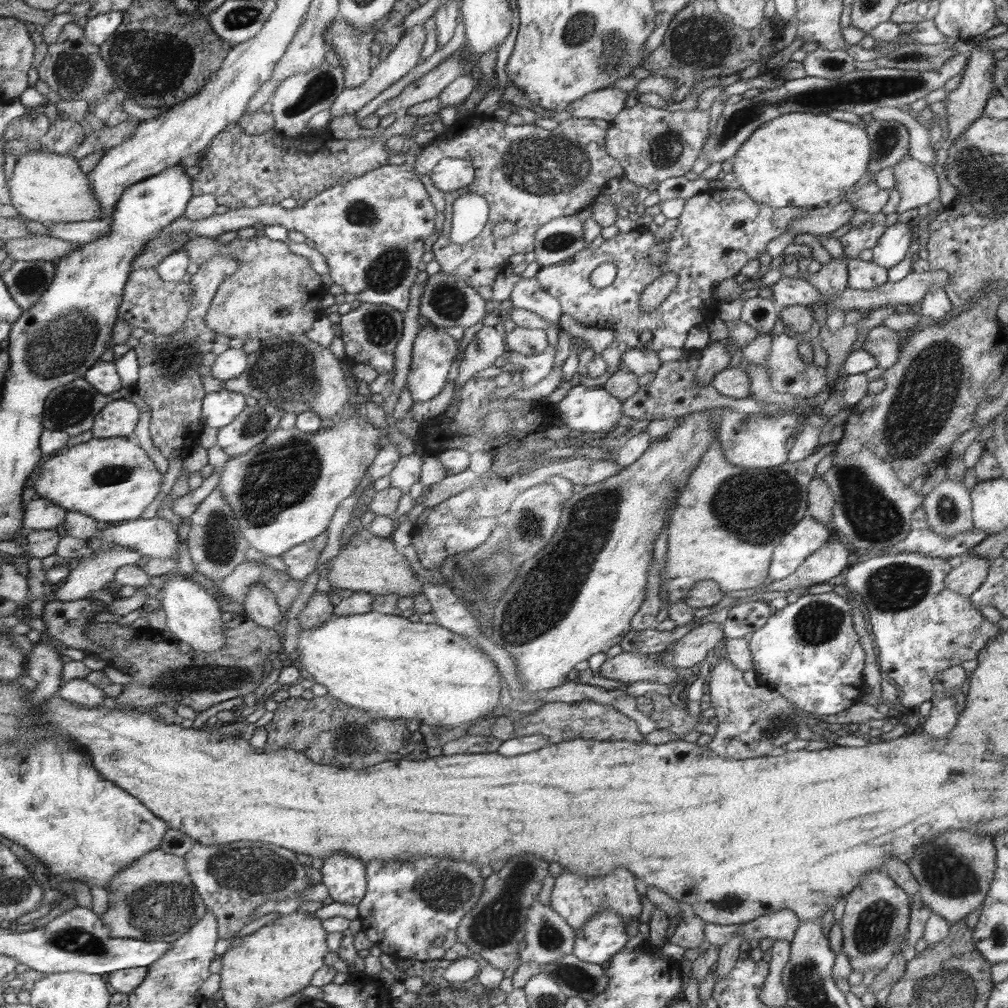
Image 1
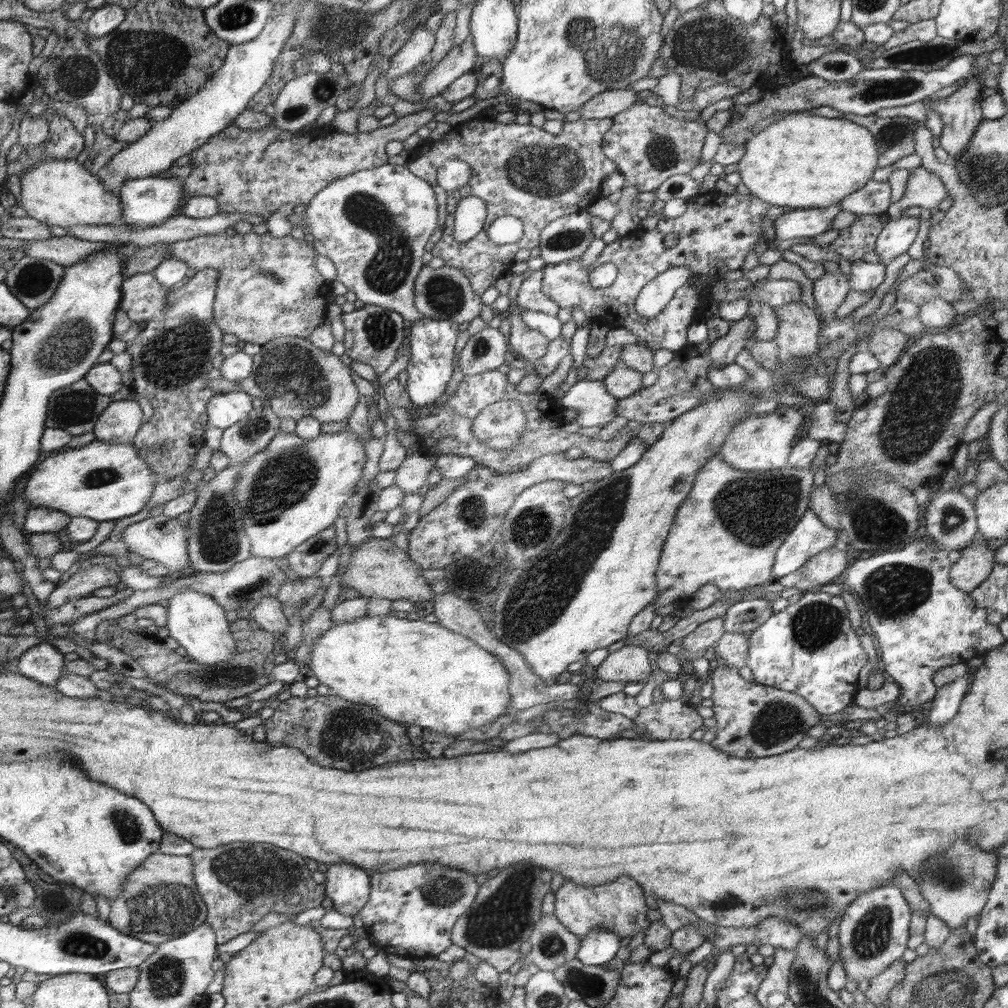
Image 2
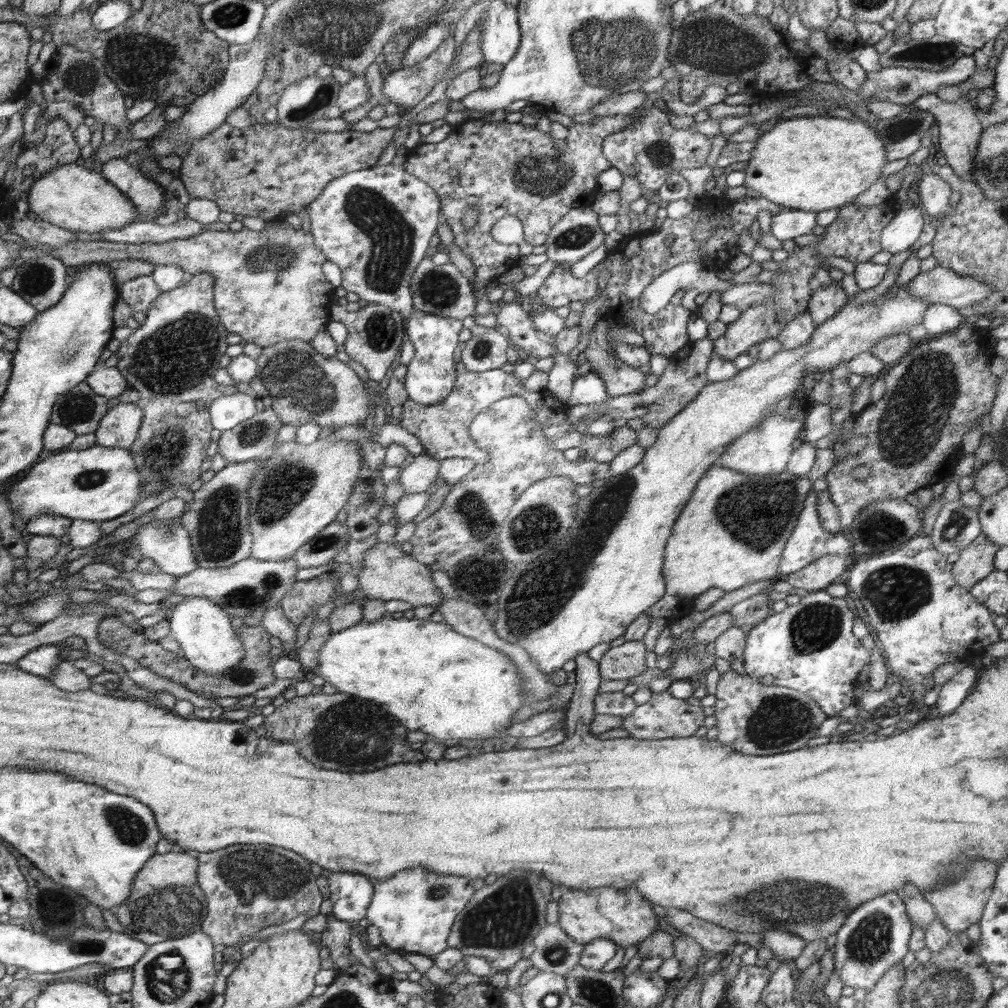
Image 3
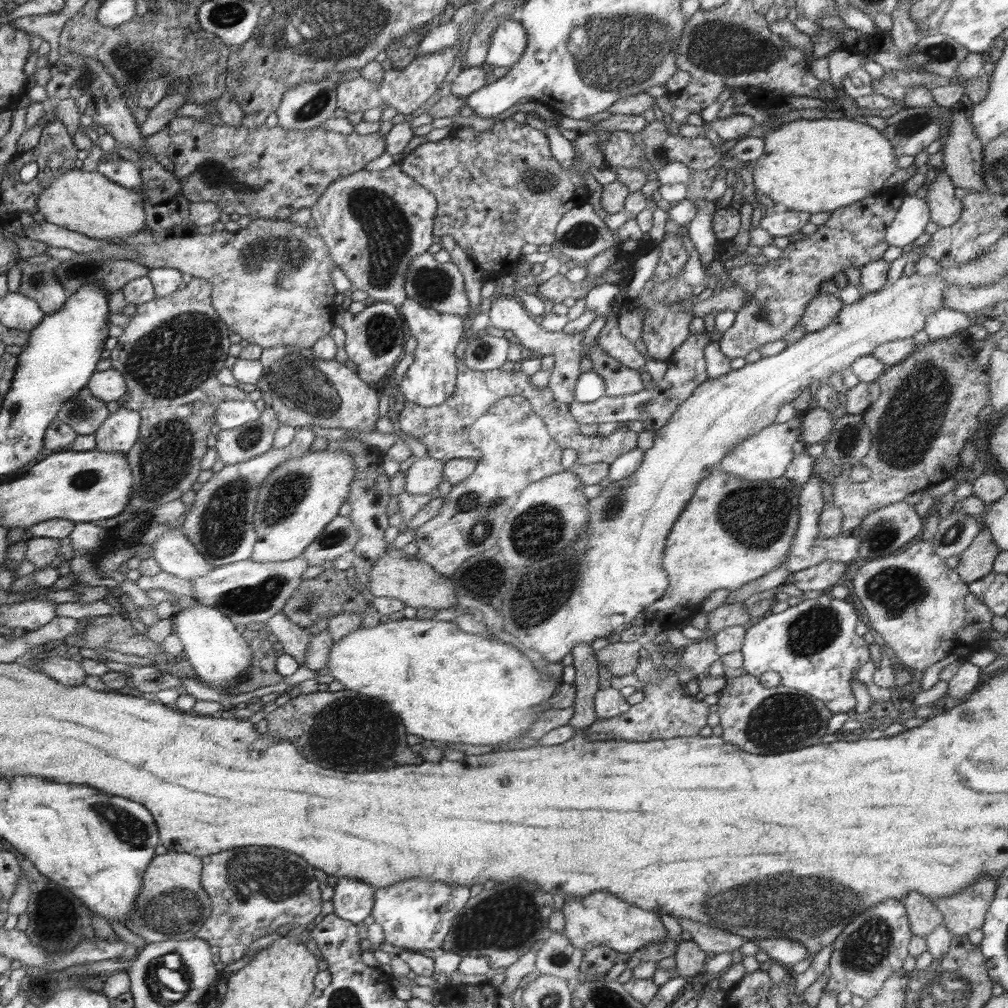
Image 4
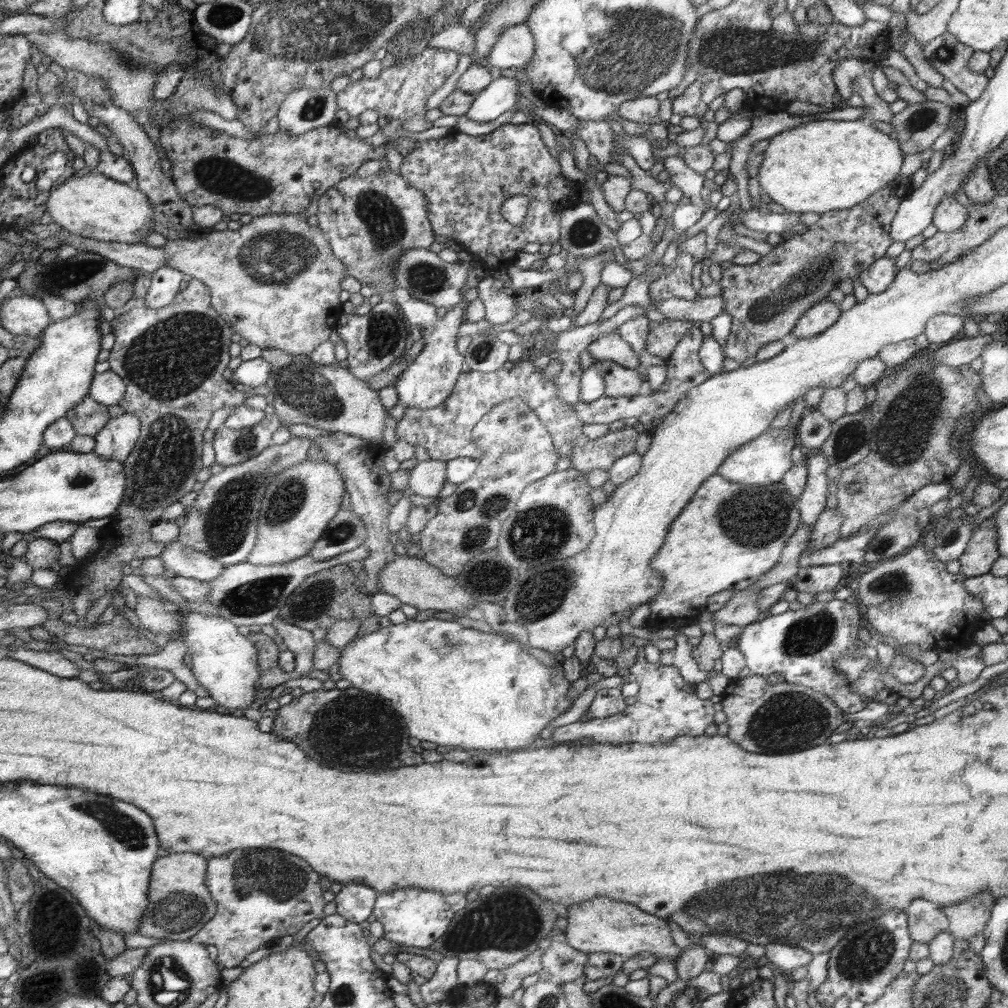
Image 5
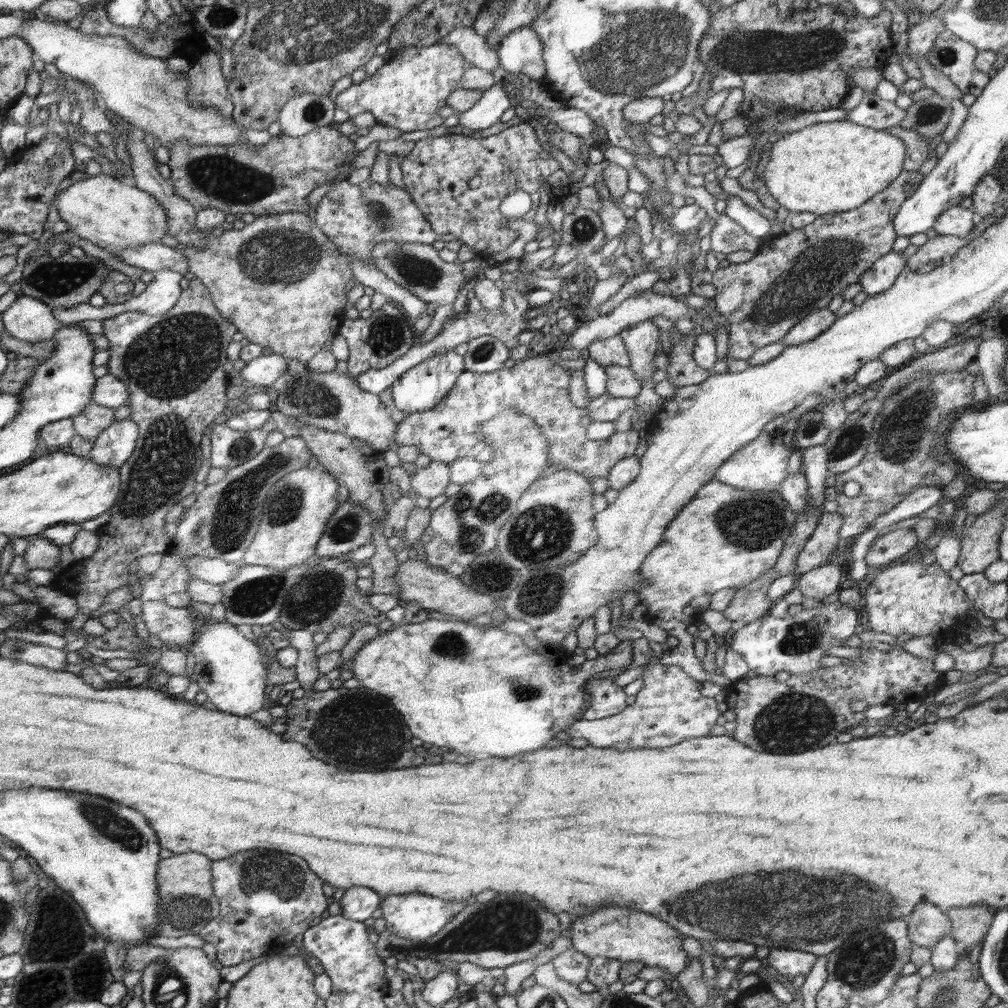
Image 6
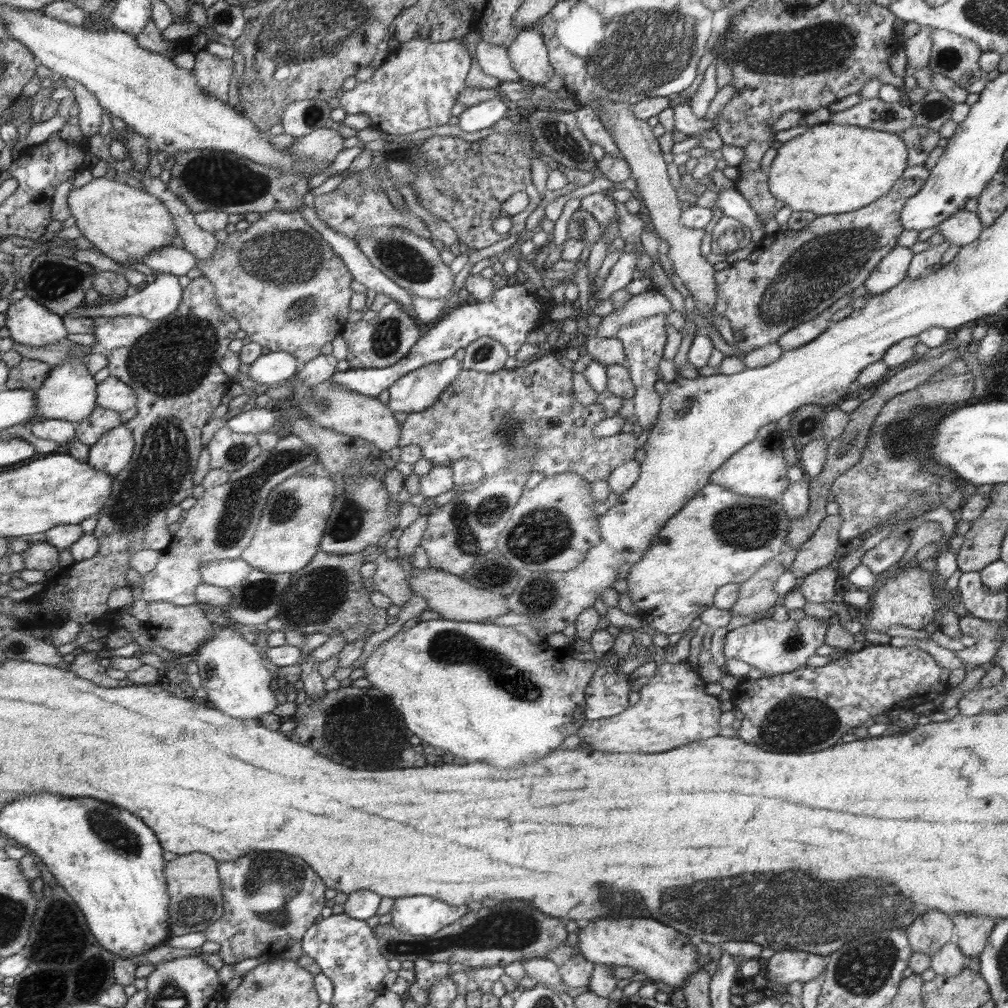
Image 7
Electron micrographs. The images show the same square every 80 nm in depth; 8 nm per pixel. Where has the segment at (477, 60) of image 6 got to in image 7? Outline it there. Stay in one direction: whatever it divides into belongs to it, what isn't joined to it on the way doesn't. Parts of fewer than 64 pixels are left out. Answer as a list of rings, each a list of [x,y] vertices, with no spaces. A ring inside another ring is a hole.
[[[482,40],[477,44],[476,58],[482,70],[498,78],[501,83],[522,81],[519,72],[513,67],[507,48]]]

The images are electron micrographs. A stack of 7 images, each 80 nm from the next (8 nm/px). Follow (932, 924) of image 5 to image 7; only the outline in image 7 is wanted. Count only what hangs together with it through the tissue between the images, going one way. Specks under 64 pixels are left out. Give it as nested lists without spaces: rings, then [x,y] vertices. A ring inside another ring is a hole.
[[[929,910],[907,927],[910,945],[914,952],[934,956],[945,944],[955,941],[955,926],[951,915]]]

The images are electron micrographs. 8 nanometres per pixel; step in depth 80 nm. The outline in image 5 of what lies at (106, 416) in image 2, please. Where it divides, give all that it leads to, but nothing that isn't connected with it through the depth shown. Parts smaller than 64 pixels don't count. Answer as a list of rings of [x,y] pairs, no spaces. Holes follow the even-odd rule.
[[[126,412],[111,418],[93,437],[95,440],[93,453],[101,455],[104,459],[124,463],[133,452],[141,435],[141,419],[137,415]]]

